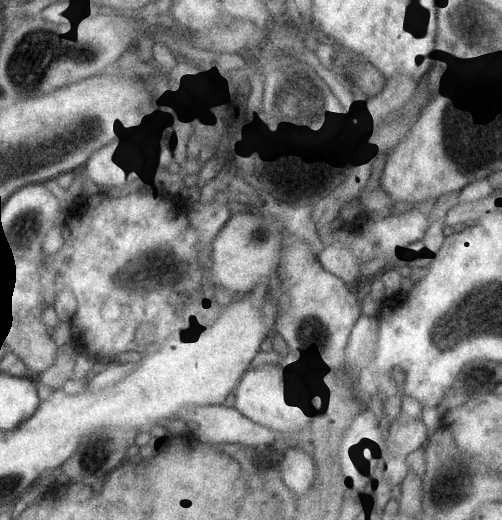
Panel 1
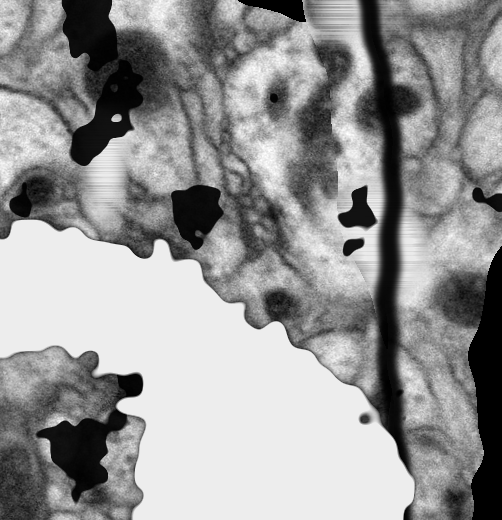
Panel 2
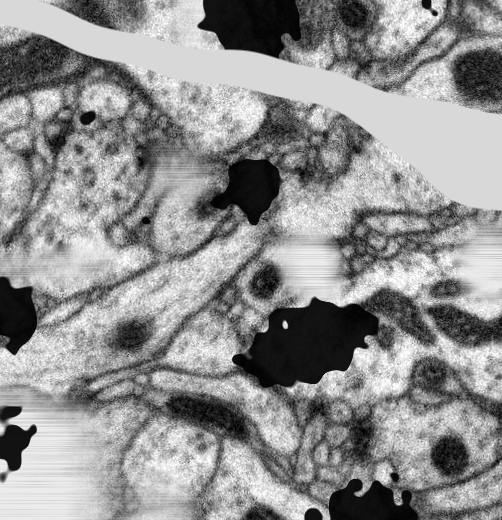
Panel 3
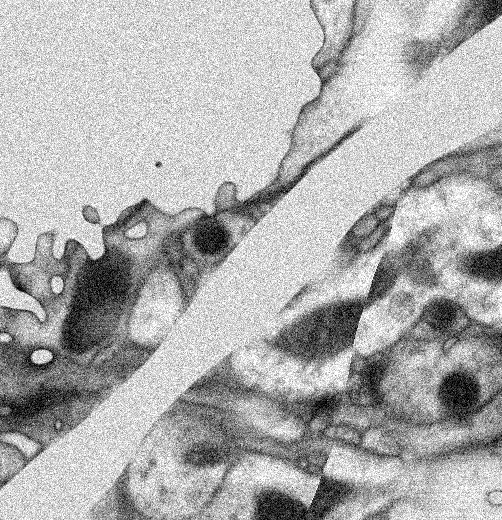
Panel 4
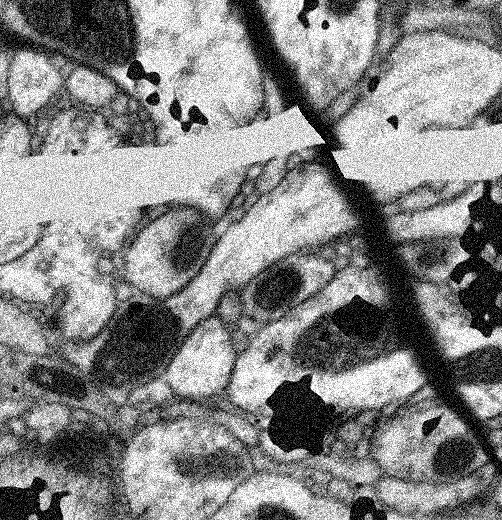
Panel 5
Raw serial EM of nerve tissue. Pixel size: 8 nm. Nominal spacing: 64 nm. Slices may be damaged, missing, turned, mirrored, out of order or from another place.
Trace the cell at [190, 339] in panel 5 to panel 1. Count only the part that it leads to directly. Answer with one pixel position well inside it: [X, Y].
[270, 396]

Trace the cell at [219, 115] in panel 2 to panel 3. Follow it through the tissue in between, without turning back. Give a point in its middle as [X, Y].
[456, 234]

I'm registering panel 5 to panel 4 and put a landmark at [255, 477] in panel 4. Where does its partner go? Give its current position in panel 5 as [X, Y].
[260, 496]

